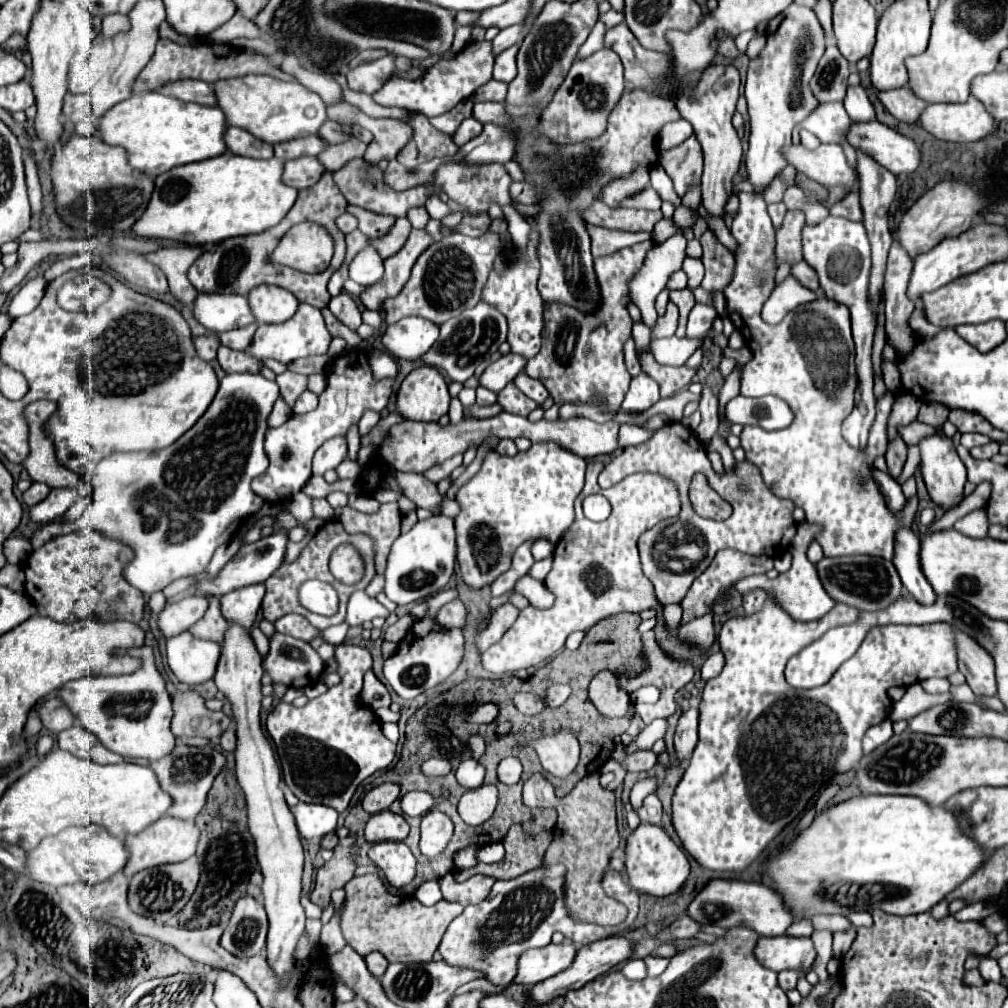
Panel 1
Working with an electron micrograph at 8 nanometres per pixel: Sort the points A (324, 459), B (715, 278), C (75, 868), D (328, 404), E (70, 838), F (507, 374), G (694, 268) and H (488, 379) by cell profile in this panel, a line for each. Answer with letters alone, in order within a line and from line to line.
A
B
C E
D
F H
G

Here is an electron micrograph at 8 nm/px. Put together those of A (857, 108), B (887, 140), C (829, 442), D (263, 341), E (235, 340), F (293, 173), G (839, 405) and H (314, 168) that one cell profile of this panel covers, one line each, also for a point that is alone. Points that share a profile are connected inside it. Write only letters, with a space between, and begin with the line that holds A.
A
B
C G
D
E
F H

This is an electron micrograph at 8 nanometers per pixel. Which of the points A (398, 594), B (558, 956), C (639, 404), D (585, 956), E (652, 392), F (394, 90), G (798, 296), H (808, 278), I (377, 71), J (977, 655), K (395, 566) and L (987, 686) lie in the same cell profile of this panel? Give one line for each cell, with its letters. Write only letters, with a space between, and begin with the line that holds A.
A K
B
C E
D
F
G
H
I
J L

